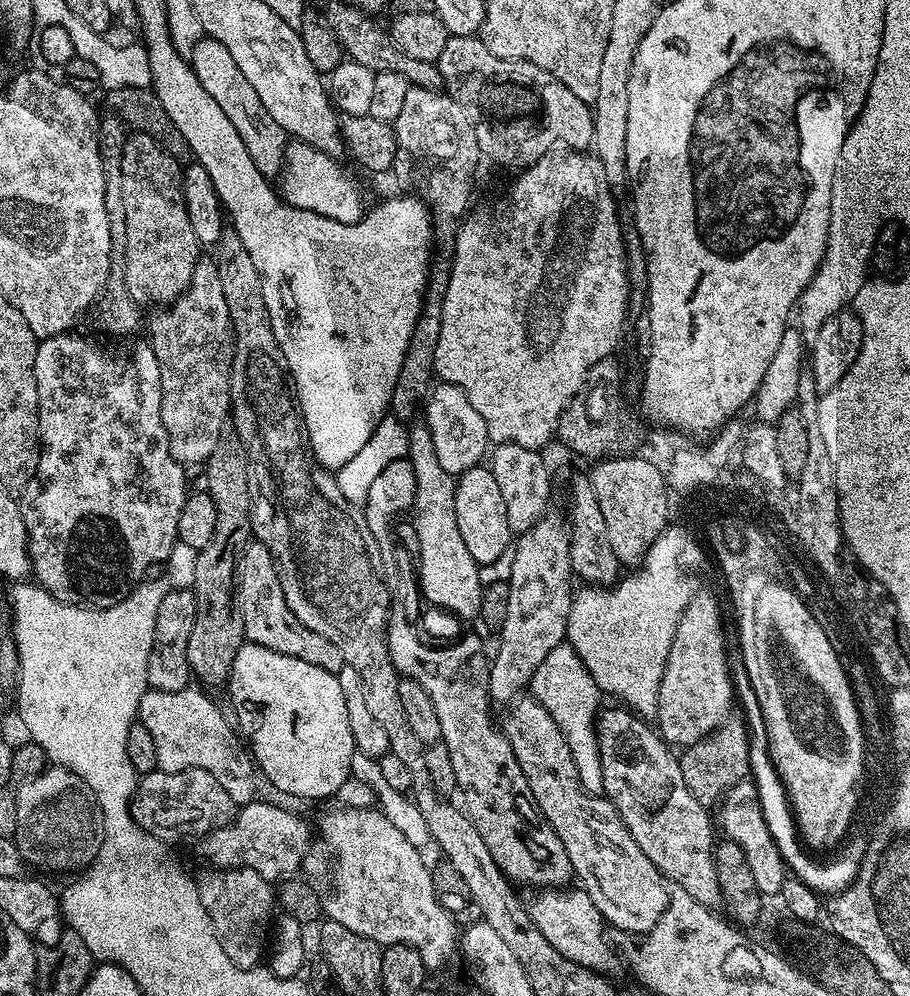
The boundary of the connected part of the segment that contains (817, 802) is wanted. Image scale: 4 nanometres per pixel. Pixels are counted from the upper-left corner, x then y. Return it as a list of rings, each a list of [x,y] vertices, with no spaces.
[[[751,581],[739,585],[739,594],[734,612],[739,617],[742,658],[762,708],[773,768],[787,789],[803,843],[809,849],[836,848],[847,836],[856,815],[858,792],[852,784],[857,784],[855,780],[866,773],[864,726],[860,723],[846,670],[838,654],[834,654],[834,646],[830,646],[826,631],[795,590],[779,587],[777,583]]]

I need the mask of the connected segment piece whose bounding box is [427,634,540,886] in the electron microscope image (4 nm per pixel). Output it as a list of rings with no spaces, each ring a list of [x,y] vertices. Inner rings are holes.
[[[467,634],[447,647],[448,656],[436,656],[436,668],[440,668],[440,660],[444,660],[444,676],[432,676],[427,693],[430,694],[430,702],[434,702],[438,723],[442,725],[440,739],[448,751],[450,766],[454,766],[456,788],[464,795],[463,811],[472,819],[478,834],[482,834],[482,842],[486,842],[486,850],[490,850],[490,858],[494,858],[508,879],[520,886],[532,886],[534,876],[538,886],[540,874],[530,872],[530,878],[526,878],[526,866],[530,862],[526,848],[516,846],[514,836],[510,836],[512,830],[506,830],[506,814],[498,814],[498,782],[506,784],[510,778],[518,776],[518,758],[512,743],[497,725],[496,728],[492,725],[492,716],[488,713],[489,653],[484,653],[484,644],[478,637]]]

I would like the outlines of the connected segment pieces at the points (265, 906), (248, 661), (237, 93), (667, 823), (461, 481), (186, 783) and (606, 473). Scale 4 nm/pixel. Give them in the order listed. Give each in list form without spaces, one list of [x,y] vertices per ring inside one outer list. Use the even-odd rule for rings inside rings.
[[[213,867],[211,871],[212,876],[199,877],[200,901],[210,914],[222,950],[226,950],[226,958],[230,958],[234,966],[257,967],[263,961],[260,960],[263,956],[265,959],[270,944],[270,929],[274,924],[273,885],[248,868]]]
[[[246,642],[238,654],[234,654],[227,688],[227,695],[237,711],[235,723],[246,737],[253,761],[263,779],[265,776],[278,791],[300,800],[324,800],[350,780],[351,756],[357,750],[337,673],[322,670],[322,666],[310,666],[310,662],[302,662],[302,658],[290,658],[290,654],[278,654],[266,646]]]
[[[205,38],[194,46],[190,63],[194,74],[198,74],[198,82],[202,82],[206,89],[206,94],[210,94],[210,98],[222,106],[222,114],[234,122],[234,130],[238,130],[242,142],[246,142],[246,150],[250,158],[254,158],[254,166],[258,166],[263,176],[279,177],[284,167],[284,149],[288,147],[290,137],[282,130],[282,126],[278,126],[278,122],[274,122],[274,118],[270,118],[266,106],[262,106],[262,98],[258,98],[254,86],[246,82],[246,74],[238,70],[230,50],[226,50],[222,42]]]
[[[605,707],[598,720],[603,795],[611,800],[612,807],[618,810],[626,830],[630,830],[634,842],[638,842],[638,846],[642,846],[642,854],[646,854],[646,858],[650,858],[650,862],[654,862],[654,866],[660,871],[660,875],[664,877],[665,881],[686,890],[686,894],[690,894],[690,898],[702,902],[702,906],[715,909],[721,903],[721,894],[719,882],[716,881],[714,841],[712,842],[713,817],[711,820],[708,817],[711,816],[709,809],[701,806],[698,798],[694,798],[694,794],[690,794],[690,790],[686,786],[686,778],[682,778],[677,753],[669,747],[659,731],[651,723],[641,719],[637,713],[627,707],[621,707]]]
[[[477,466],[460,473],[456,480],[454,514],[458,522],[458,534],[462,534],[462,542],[466,542],[466,550],[470,550],[470,558],[474,558],[476,564],[494,562],[494,558],[502,555],[502,550],[513,543],[514,533],[510,522],[506,522],[502,490],[498,490],[491,467]]]
[[[187,768],[181,772],[161,772],[159,770],[139,777],[136,795],[132,797],[132,817],[139,828],[144,828],[154,838],[165,842],[188,840],[191,836],[205,838],[218,828],[224,828],[236,818],[238,805],[232,801],[230,794],[218,786],[214,774],[197,768]]]
[[[617,455],[615,458],[601,459],[599,463],[594,496],[598,498],[598,507],[606,522],[606,534],[610,534],[610,546],[614,546],[614,554],[625,569],[639,569],[636,567],[647,558],[648,551],[670,523],[670,491],[665,473],[652,466],[645,457]]]

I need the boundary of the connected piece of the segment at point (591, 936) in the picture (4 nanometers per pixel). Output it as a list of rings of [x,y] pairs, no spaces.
[[[574,886],[569,890],[546,890],[536,900],[536,908],[531,909],[534,926],[562,954],[562,958],[570,958],[570,962],[578,962],[578,966],[586,966],[592,972],[613,974],[620,968],[620,960],[612,949],[610,941],[604,937],[606,921],[604,915],[594,906],[590,894],[583,888]]]

